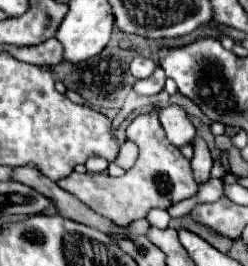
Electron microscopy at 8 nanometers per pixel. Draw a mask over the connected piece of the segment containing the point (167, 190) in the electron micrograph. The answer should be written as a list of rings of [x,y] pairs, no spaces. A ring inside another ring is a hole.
[[[152,108],[150,112],[138,114],[128,124],[126,138],[138,146],[138,160],[130,170],[126,170],[124,176],[114,178],[104,172],[100,174],[72,172],[68,178],[60,178],[58,186],[80,198],[94,212],[114,220],[120,226],[146,218],[152,208],[168,208],[170,204],[194,196],[198,186],[190,172],[190,160],[182,156],[180,148],[170,146],[170,142],[166,140],[164,128],[158,120],[158,112],[160,108]],[[152,176],[154,176],[154,192],[152,192]]]

